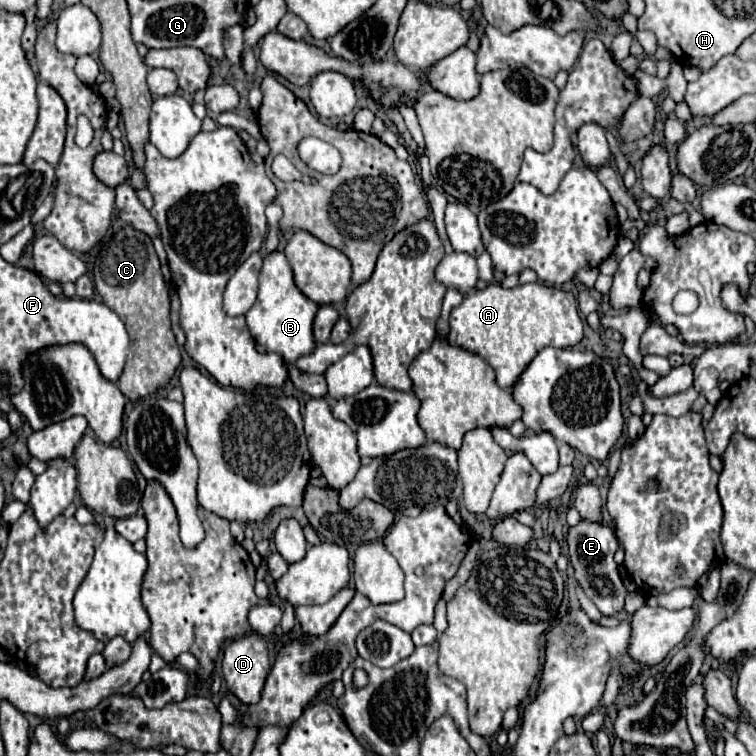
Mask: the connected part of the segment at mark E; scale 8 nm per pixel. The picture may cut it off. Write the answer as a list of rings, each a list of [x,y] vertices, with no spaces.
[[[581,520],[577,526],[569,528],[567,544],[569,544],[569,560],[575,568],[575,578],[579,584],[583,584],[585,594],[595,602],[599,612],[603,616],[615,616],[617,612],[621,612],[627,590],[613,560],[613,554],[617,552],[617,538],[613,530],[605,524],[587,524],[587,520]]]

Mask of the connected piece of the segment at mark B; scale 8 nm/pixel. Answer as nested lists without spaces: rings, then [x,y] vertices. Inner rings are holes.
[[[273,252],[263,258],[263,268],[259,276],[259,296],[253,308],[247,312],[247,326],[253,338],[267,346],[269,352],[285,356],[287,362],[295,364],[297,358],[309,356],[315,350],[313,338],[313,320],[319,310],[319,304],[305,298],[293,282],[291,266],[283,252]]]

